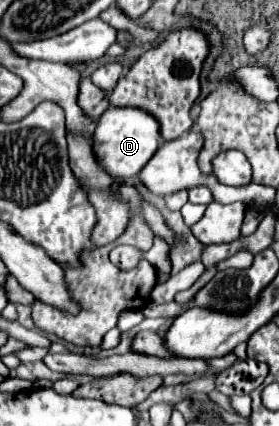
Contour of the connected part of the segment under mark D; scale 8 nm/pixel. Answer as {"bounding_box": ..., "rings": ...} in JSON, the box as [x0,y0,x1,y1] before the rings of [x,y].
{"bounding_box":[93,107,161,179],"rings":[[[109,107],[97,121],[97,129],[93,135],[95,141],[95,155],[97,163],[111,175],[131,179],[137,175],[147,161],[155,155],[161,143],[159,123],[153,115],[137,107]]]}

